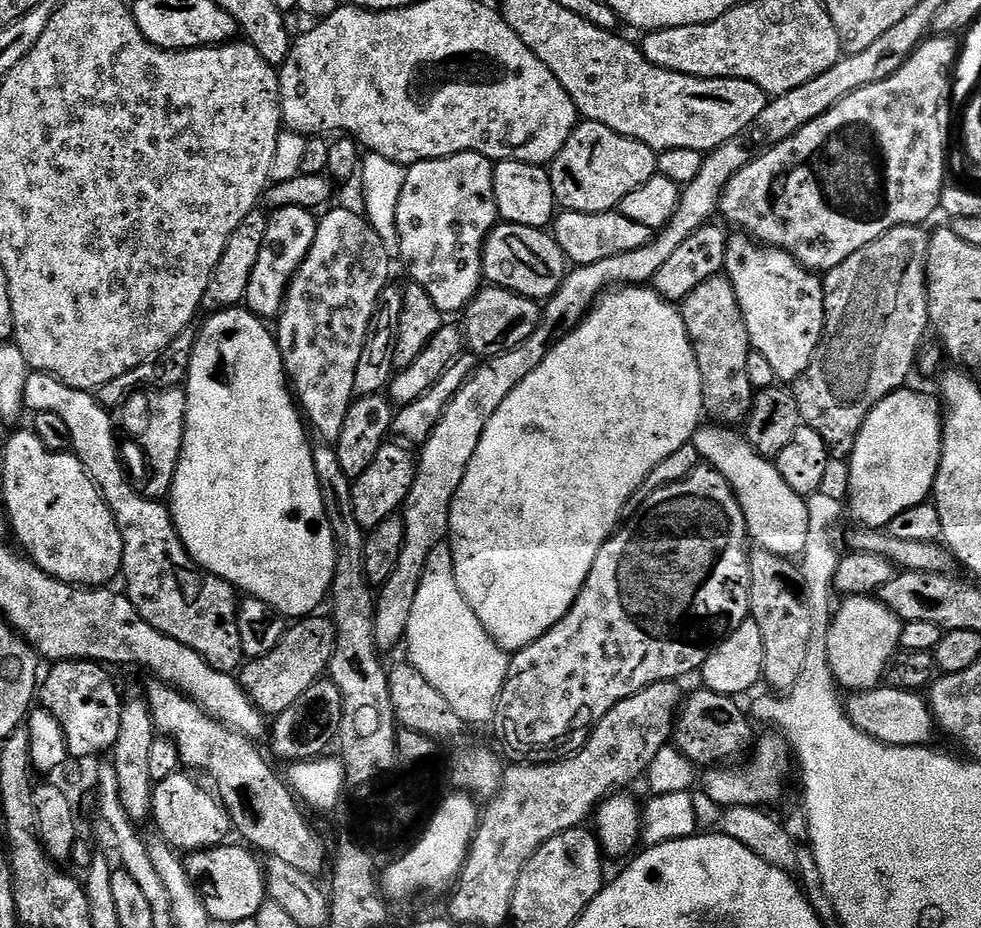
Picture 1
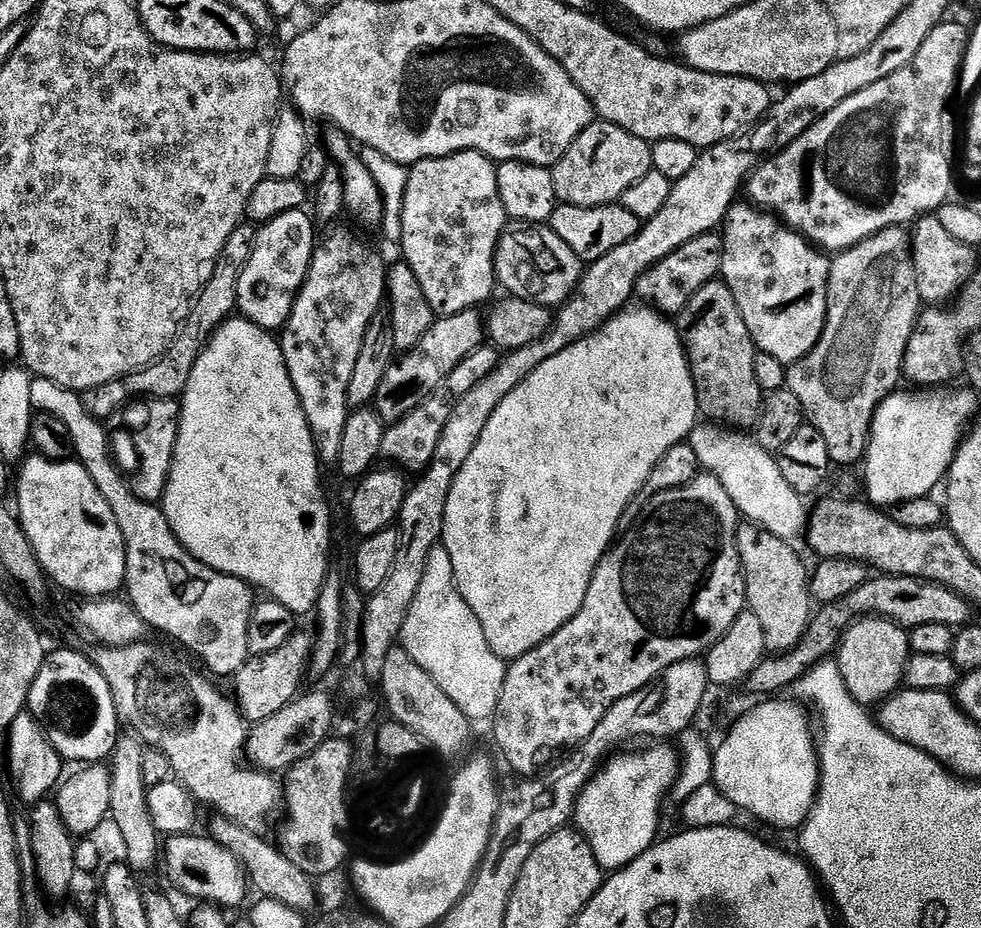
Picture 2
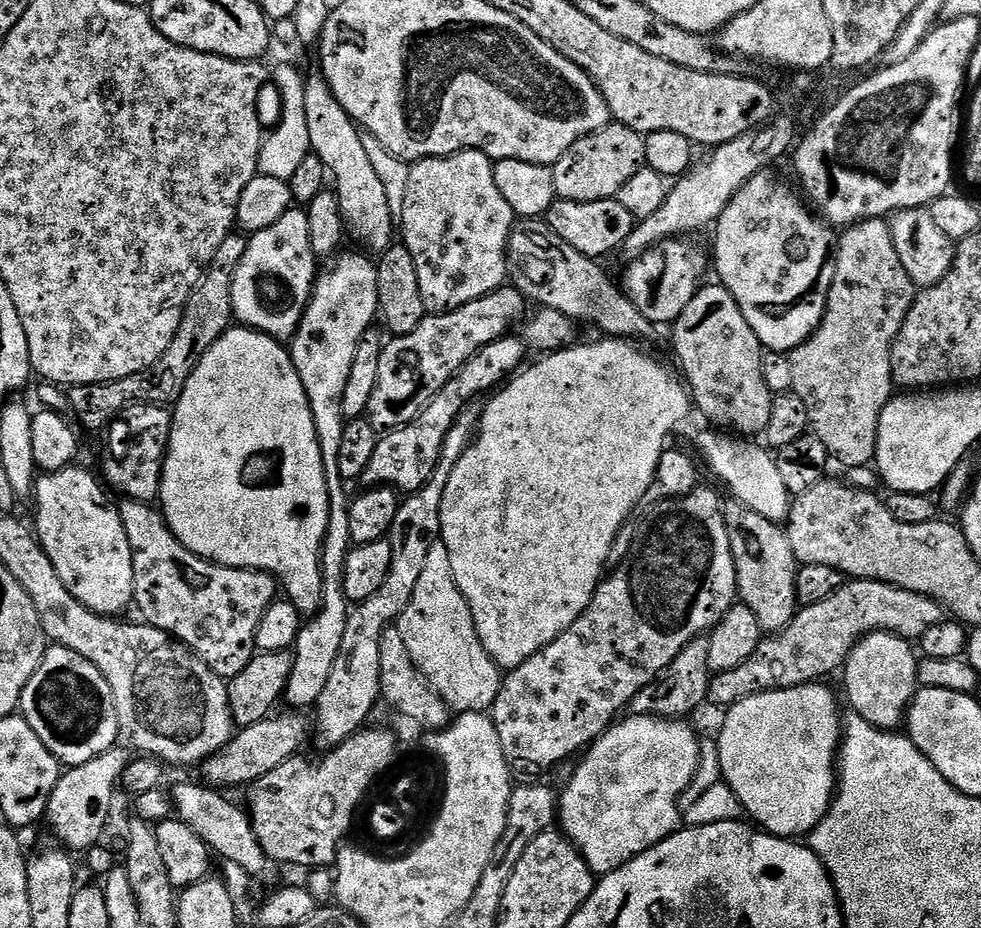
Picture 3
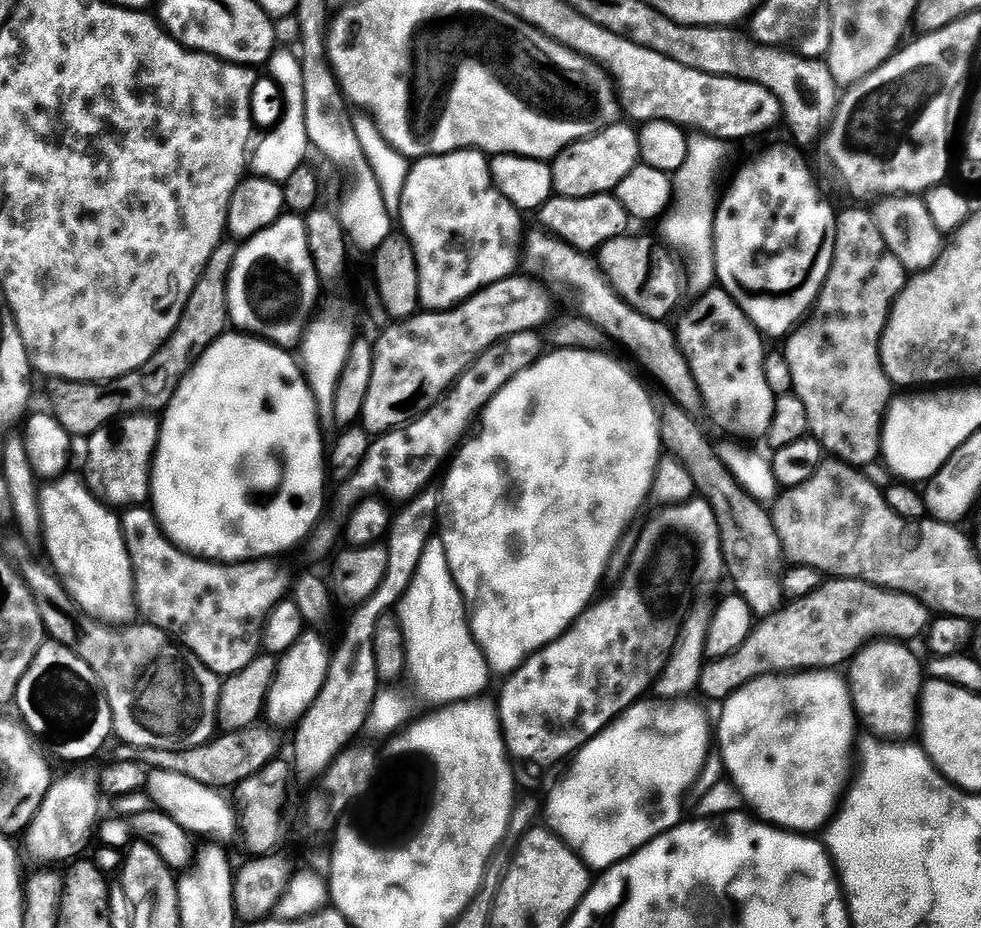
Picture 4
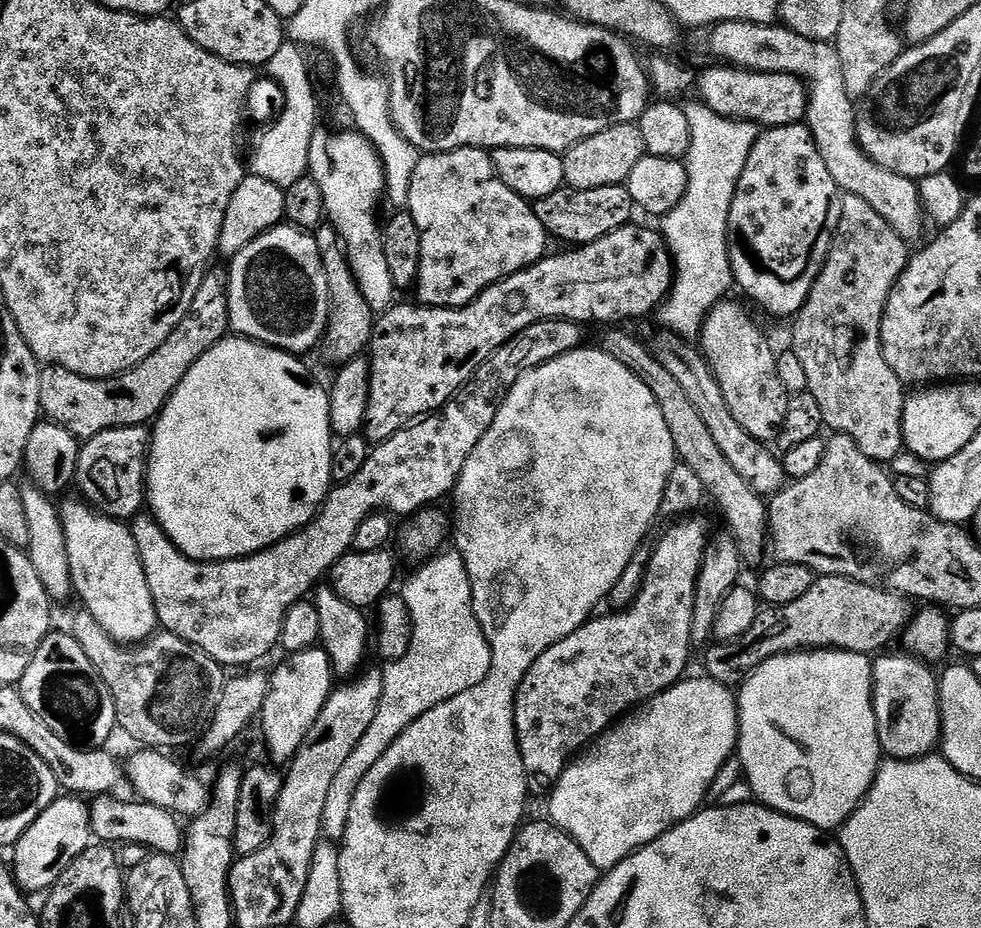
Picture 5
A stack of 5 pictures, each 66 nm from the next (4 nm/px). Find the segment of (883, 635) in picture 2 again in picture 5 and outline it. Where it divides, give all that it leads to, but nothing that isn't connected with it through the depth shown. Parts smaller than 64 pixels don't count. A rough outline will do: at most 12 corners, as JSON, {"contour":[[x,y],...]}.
{"contour":[[877,655],[870,709],[881,753],[925,759],[940,710],[917,659]]}

